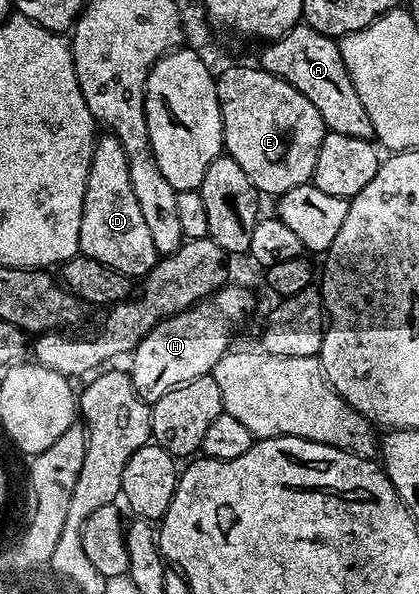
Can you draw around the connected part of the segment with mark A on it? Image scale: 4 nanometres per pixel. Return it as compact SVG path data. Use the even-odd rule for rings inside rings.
M300 23L283 36L274 38L263 49L262 68L286 77L321 111L323 121L332 133L374 138L375 128L355 93L355 84L348 75L338 44L306 23Z

